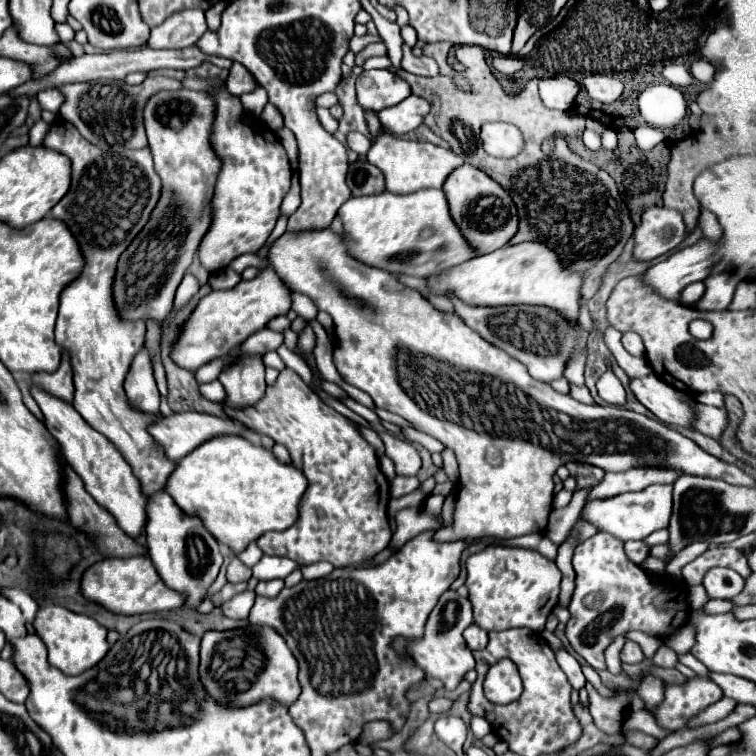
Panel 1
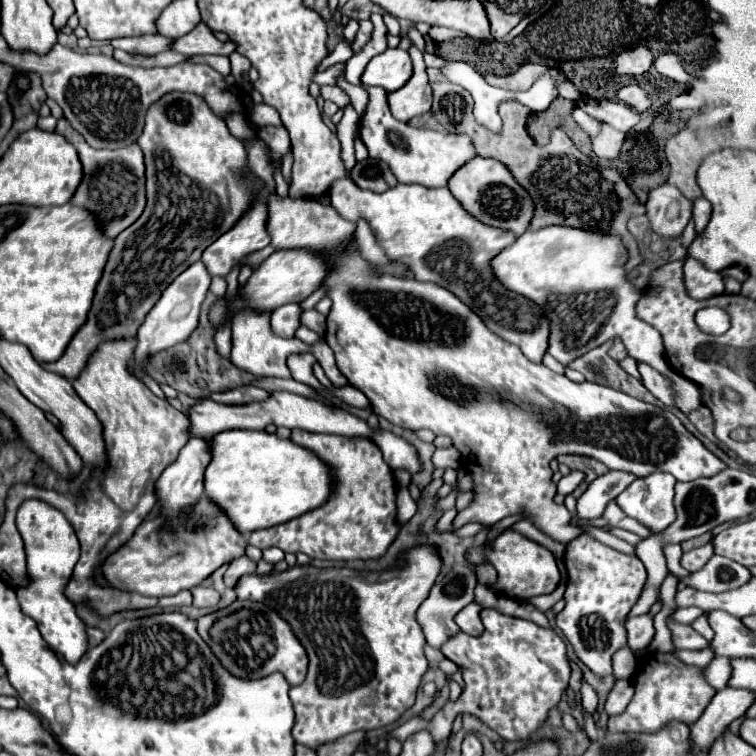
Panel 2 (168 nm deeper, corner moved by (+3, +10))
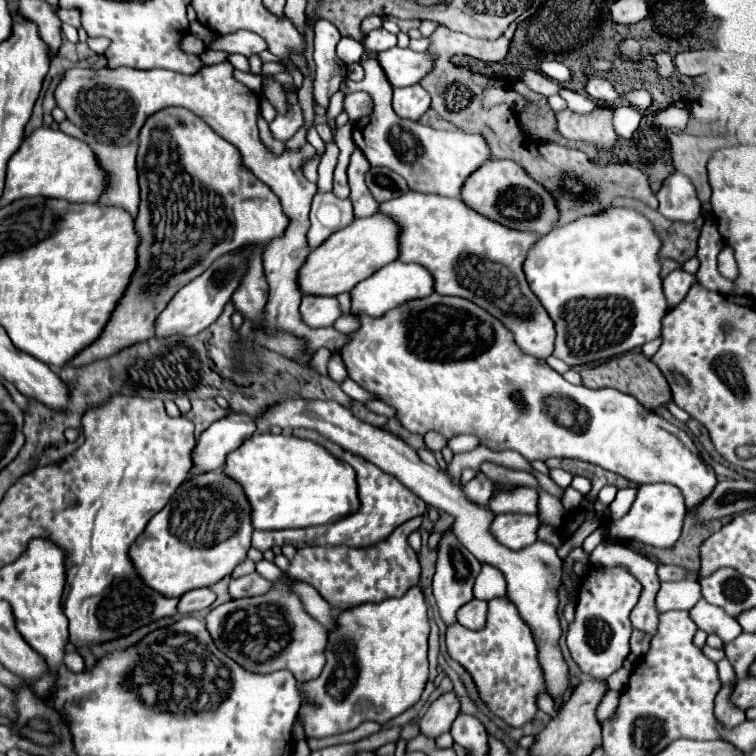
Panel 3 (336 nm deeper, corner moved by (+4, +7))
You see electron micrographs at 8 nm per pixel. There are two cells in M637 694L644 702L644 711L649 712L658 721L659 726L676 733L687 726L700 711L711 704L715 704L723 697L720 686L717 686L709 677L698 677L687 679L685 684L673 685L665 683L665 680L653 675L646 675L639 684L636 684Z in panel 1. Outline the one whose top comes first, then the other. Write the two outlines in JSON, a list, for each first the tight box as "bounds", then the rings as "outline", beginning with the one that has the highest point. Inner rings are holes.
[{"bounds":[636,675,666,715],"outline":[[[646,675],[639,684],[636,684],[637,694],[644,702],[644,711],[655,715],[659,704],[663,702],[666,691],[665,680],[653,675]]]},{"bounds":[655,677,722,733],"outline":[[[709,677],[687,679],[685,684],[667,683],[665,697],[655,711],[659,726],[676,733],[687,726],[700,711],[722,698],[722,690]]]}]

